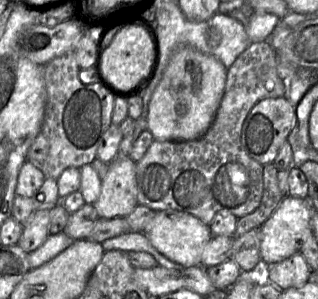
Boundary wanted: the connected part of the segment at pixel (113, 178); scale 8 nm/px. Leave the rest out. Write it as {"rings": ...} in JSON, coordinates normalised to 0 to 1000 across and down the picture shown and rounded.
{"rings":[[[371,512],[343,545],[314,652],[292,686],[311,729],[396,729],[434,686],[431,649],[428,542]]]}

